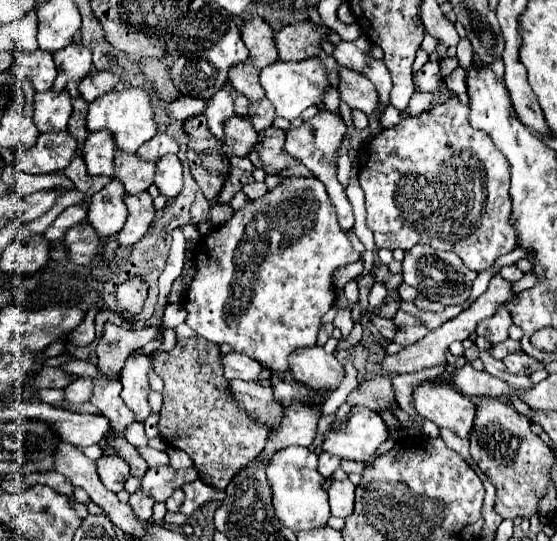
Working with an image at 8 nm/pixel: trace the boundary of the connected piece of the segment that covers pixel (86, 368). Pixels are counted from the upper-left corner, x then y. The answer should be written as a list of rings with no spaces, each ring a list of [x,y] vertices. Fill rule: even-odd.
[[[71,360],[60,366],[65,372],[69,372],[78,376],[92,377],[98,376],[98,369],[87,360]]]

